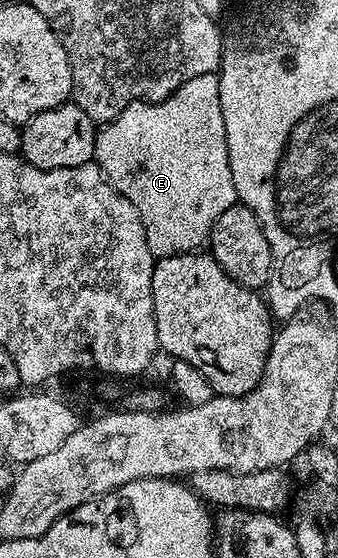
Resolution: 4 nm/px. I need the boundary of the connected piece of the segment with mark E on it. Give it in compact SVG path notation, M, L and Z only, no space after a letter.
M208 73L199 75L179 91L175 91L167 99L162 101L132 101L119 116L111 122L108 122L98 132L95 151L93 152L96 164L101 166L105 172L105 178L113 184L113 190L119 195L123 195L139 211L139 219L143 219L143 231L147 235L147 247L152 251L154 258L170 257L180 253L191 253L200 250L206 244L211 235L211 227L227 207L238 204L237 192L235 191L235 177L231 175L231 163L229 162L229 152L227 151L227 139L225 138L225 128L223 127L223 111L219 103L219 79L217 73Z

